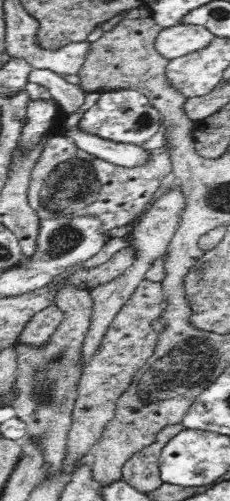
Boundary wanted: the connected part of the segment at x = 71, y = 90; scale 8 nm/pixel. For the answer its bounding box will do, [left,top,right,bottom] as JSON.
[27,69,85,114]

